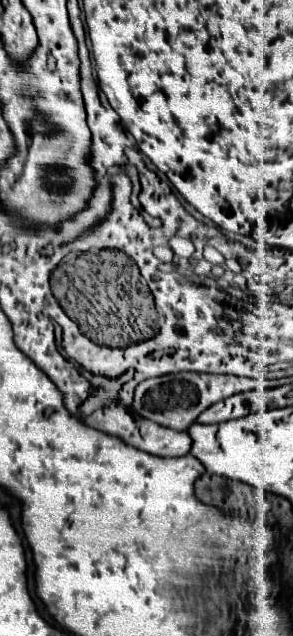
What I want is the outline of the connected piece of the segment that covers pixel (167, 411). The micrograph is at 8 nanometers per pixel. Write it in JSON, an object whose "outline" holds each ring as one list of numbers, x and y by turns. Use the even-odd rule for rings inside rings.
{"outline":[[171,373,155,379,147,379,135,387,133,409,137,415,155,421,157,425,185,431,189,425,195,423,201,411,209,405,227,399,235,393,243,393,249,389,257,389,259,381,247,377,233,377,233,375,209,375,209,373]]}

